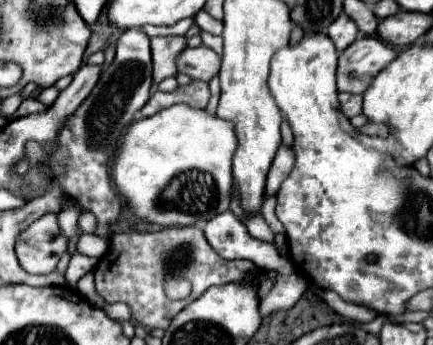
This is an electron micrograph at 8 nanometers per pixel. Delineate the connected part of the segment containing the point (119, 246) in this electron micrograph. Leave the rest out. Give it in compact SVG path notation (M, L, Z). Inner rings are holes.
M166 227L156 233L110 233L110 249L100 259L94 269L96 275L96 291L106 303L122 301L132 309L132 319L148 329L160 327L168 329L170 321L192 301L206 293L212 285L236 283L242 281L248 273L254 273L260 297L264 297L276 273L264 273L250 261L226 261L222 259L206 241L202 227ZM168 277L188 279L192 283L192 293L186 299L168 299L164 293L164 281Z

